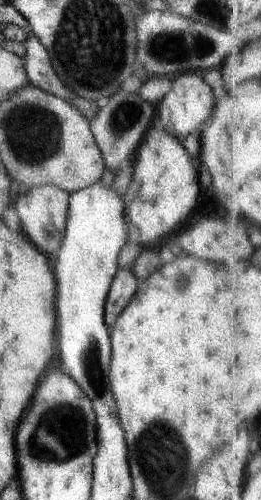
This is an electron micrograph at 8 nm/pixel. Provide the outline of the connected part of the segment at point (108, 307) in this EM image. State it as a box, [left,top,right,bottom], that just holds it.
[105,268,137,326]

